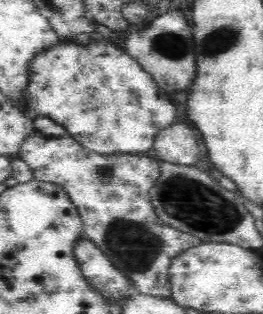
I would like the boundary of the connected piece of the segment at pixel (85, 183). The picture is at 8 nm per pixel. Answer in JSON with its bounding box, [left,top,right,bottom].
[19,132,203,298]

